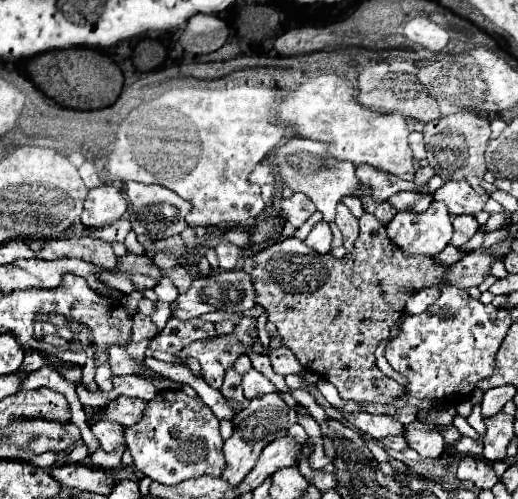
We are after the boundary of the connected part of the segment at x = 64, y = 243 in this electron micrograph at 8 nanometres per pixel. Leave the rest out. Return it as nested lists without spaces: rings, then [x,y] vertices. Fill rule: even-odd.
[[[64,238],[64,240],[44,240],[42,248],[34,254],[40,260],[58,258],[80,258],[98,266],[116,266],[116,256],[108,242],[94,238]]]

